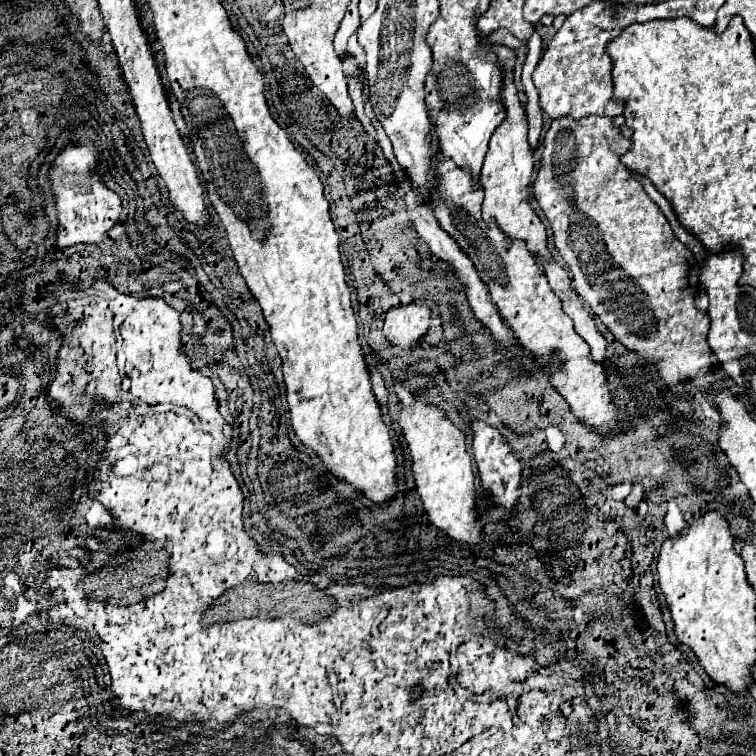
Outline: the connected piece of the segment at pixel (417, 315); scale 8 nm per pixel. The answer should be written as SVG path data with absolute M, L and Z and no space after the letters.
M421 301L391 307L385 313L383 335L399 347L413 347L431 325L431 309Z

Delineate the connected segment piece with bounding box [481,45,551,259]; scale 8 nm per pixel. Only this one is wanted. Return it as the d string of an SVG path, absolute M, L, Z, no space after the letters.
M493 45L491 51L497 55L497 63L501 69L501 95L499 101L507 113L503 123L495 129L489 151L485 155L485 163L481 169L481 183L485 189L483 199L483 219L495 219L501 231L511 239L523 239L527 243L527 249L537 255L537 259L551 259L551 253L547 249L547 235L545 225L537 217L535 209L529 203L529 183L533 173L533 149L527 143L527 117L525 107L517 95L517 87L513 83L513 69L517 63L517 51L503 45Z

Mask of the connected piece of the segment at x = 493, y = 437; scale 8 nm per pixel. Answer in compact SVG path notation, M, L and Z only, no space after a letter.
M473 419L469 425L473 431L473 457L477 461L483 487L493 497L493 503L503 505L507 511L511 511L513 505L517 503L517 497L519 497L517 487L521 481L521 463L511 453L511 447L505 443L503 435L495 427L491 427L487 421Z

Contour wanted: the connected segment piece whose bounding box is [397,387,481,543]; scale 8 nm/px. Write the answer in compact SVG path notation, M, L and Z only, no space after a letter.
M417 389L413 391L413 403L405 405L403 401L399 401L399 427L405 435L407 441L407 449L411 455L411 469L413 469L413 477L415 477L415 489L423 501L423 507L429 515L429 521L443 529L449 537L457 539L457 541L465 541L465 543L479 543L481 541L481 525L477 523L477 513L475 513L475 475L473 475L473 463L471 463L471 455L467 453L465 447L465 435L449 421L449 417L445 415L445 411L427 401L427 393L429 389Z

